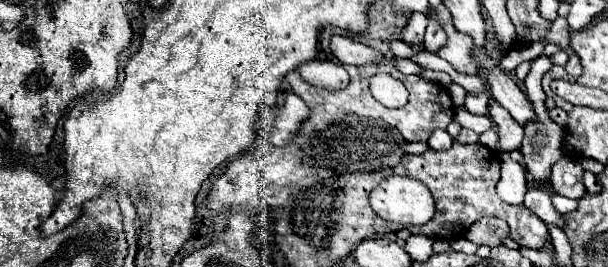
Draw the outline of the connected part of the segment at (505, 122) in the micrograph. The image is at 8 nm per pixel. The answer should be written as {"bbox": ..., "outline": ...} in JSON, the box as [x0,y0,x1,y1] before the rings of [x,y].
{"bbox":[488,101,524,153],"outline":[[[490,101],[488,115],[498,127],[498,151],[512,153],[514,149],[518,149],[524,137],[524,129],[510,117],[510,113],[504,107],[500,107],[500,103]]]}

